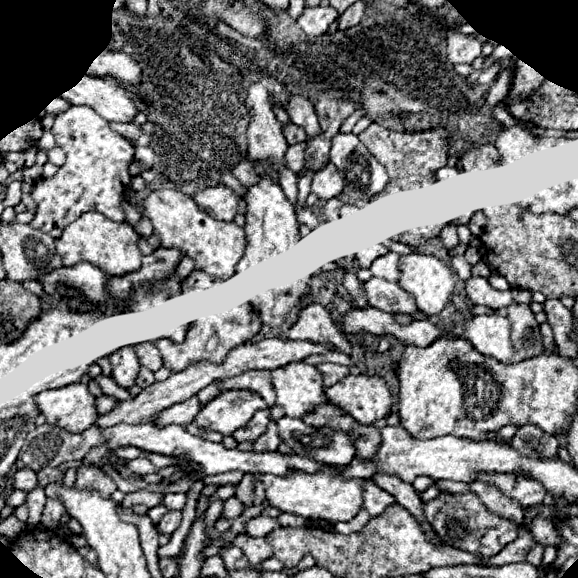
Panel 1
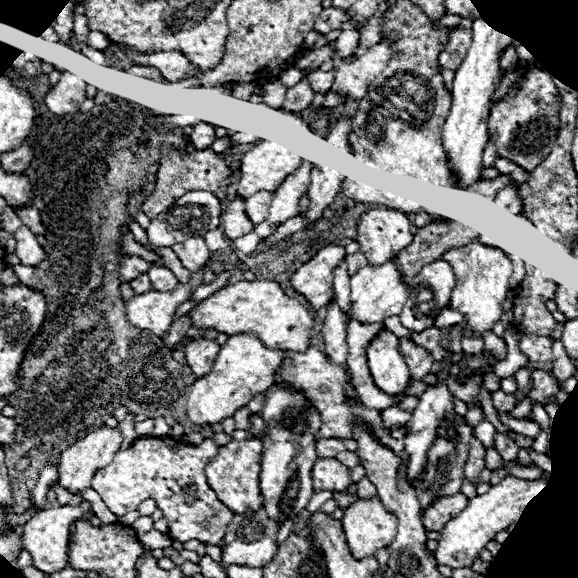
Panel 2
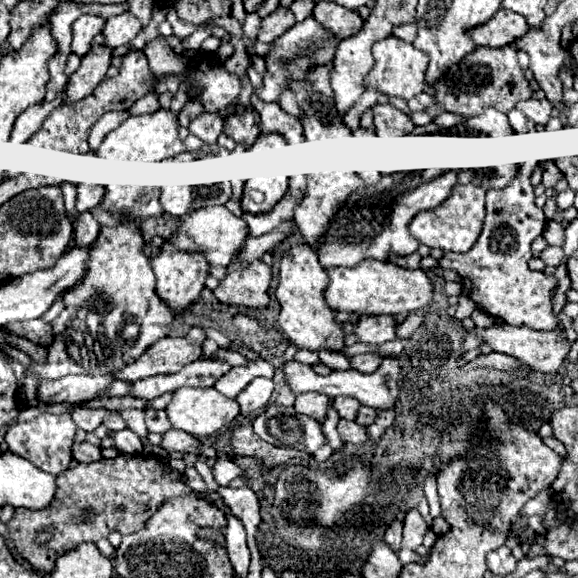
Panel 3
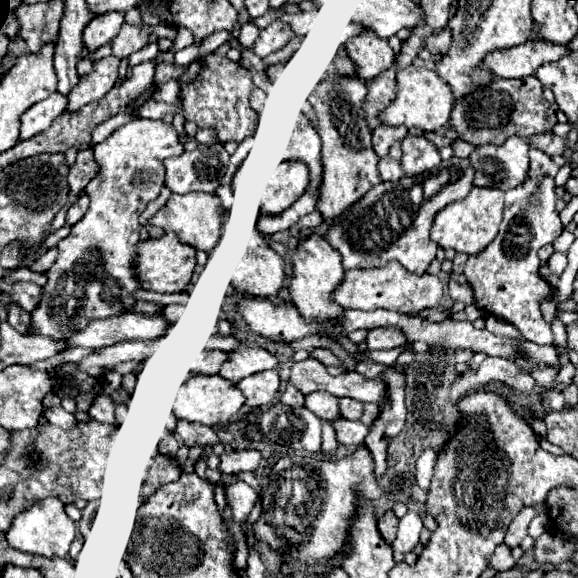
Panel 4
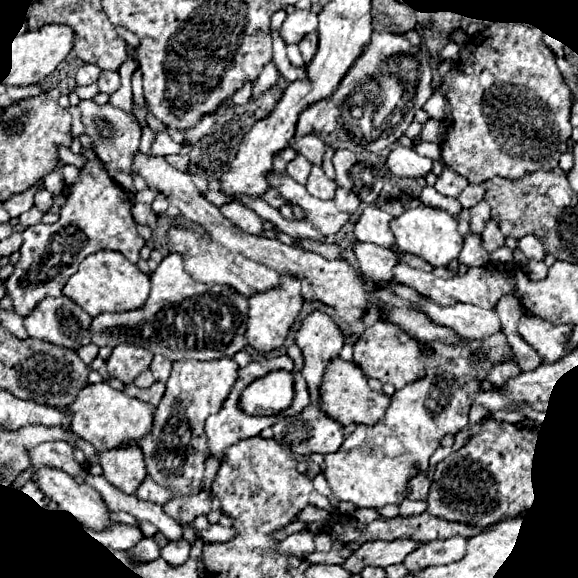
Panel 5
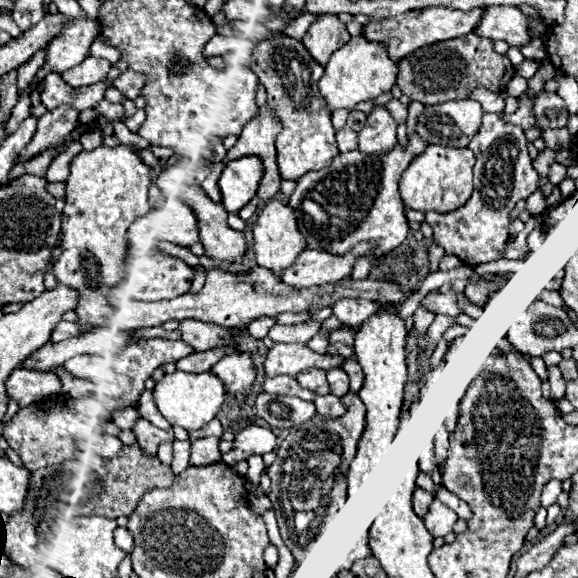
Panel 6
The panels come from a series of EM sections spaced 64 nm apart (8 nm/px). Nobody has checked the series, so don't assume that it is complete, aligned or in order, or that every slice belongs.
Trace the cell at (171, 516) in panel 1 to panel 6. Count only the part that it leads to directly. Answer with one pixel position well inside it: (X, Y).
(237, 9)

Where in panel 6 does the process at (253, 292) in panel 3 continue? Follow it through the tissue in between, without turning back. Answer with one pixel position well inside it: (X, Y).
(221, 243)

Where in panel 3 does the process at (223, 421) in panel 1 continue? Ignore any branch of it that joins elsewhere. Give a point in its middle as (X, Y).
(269, 183)

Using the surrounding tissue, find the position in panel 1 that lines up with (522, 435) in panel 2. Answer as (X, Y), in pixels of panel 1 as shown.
(177, 541)

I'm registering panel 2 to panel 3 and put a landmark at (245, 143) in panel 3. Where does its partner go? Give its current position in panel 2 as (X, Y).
(413, 354)

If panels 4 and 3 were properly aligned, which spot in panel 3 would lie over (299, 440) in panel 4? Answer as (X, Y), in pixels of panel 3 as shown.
(296, 443)

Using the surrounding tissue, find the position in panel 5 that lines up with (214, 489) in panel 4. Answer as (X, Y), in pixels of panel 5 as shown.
(450, 150)

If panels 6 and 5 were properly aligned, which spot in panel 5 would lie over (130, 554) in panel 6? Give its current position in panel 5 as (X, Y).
(569, 139)

